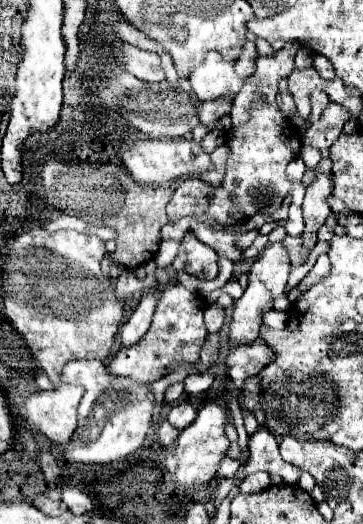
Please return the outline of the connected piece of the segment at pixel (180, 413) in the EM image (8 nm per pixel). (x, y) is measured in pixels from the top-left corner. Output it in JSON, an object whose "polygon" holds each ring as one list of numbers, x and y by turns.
{"polygon":[[178,404,178,406,174,406,174,408,168,412,168,416,166,416,166,420,168,420,176,430,184,430,186,426,190,426,190,424,194,422,194,418,196,418,196,410,194,410,190,404]]}

